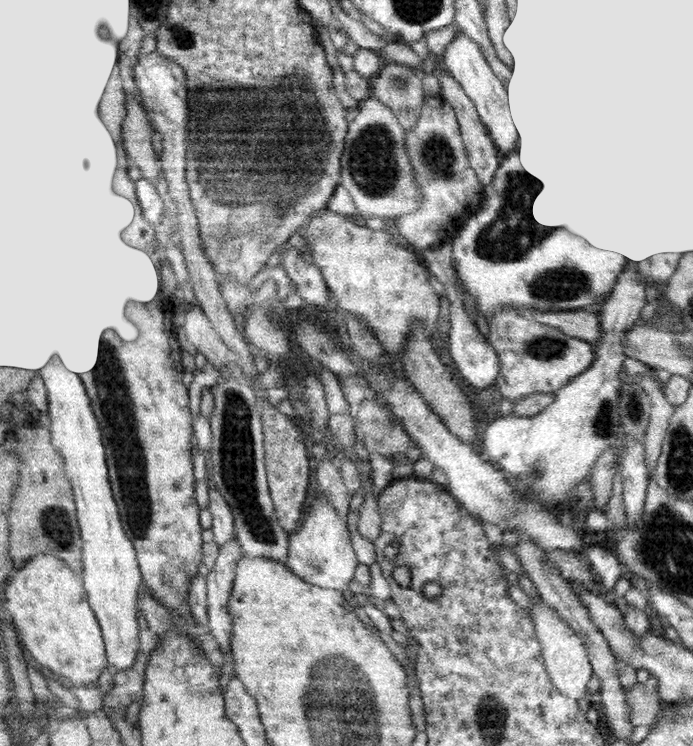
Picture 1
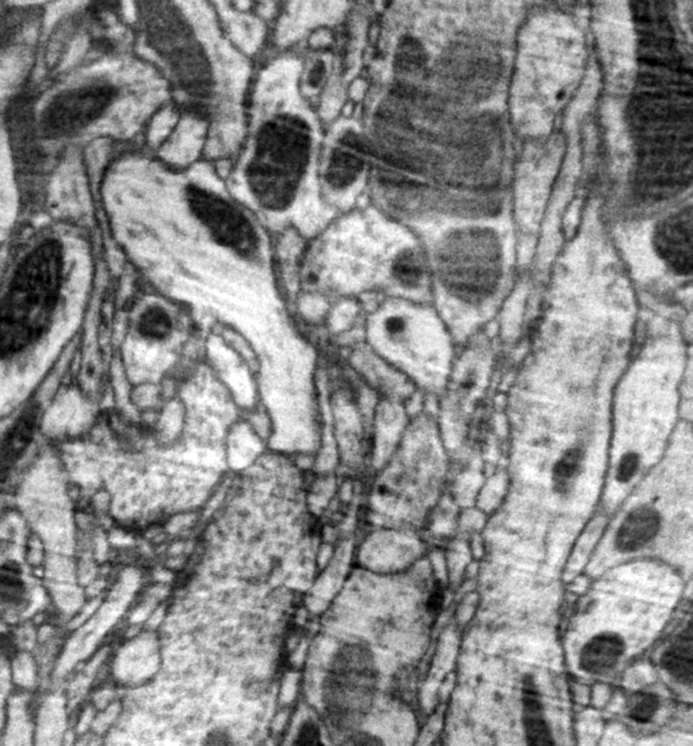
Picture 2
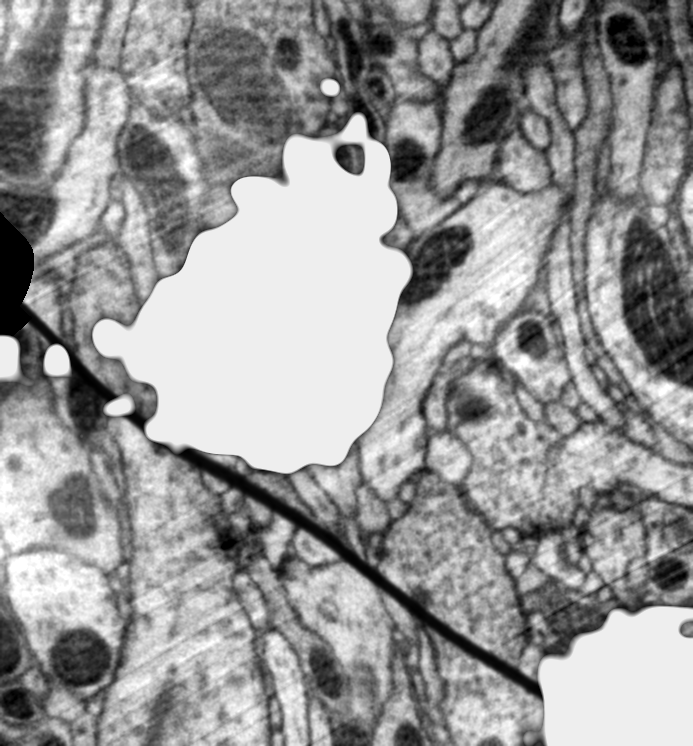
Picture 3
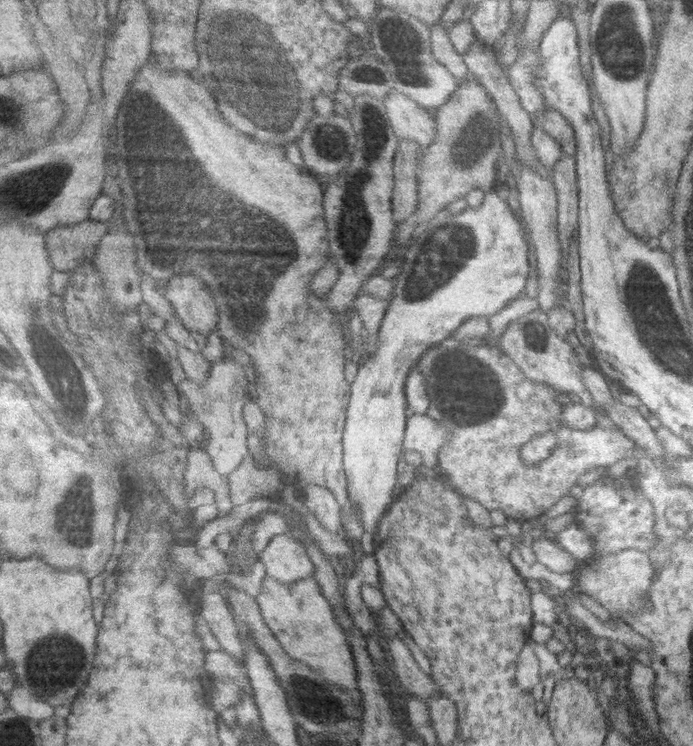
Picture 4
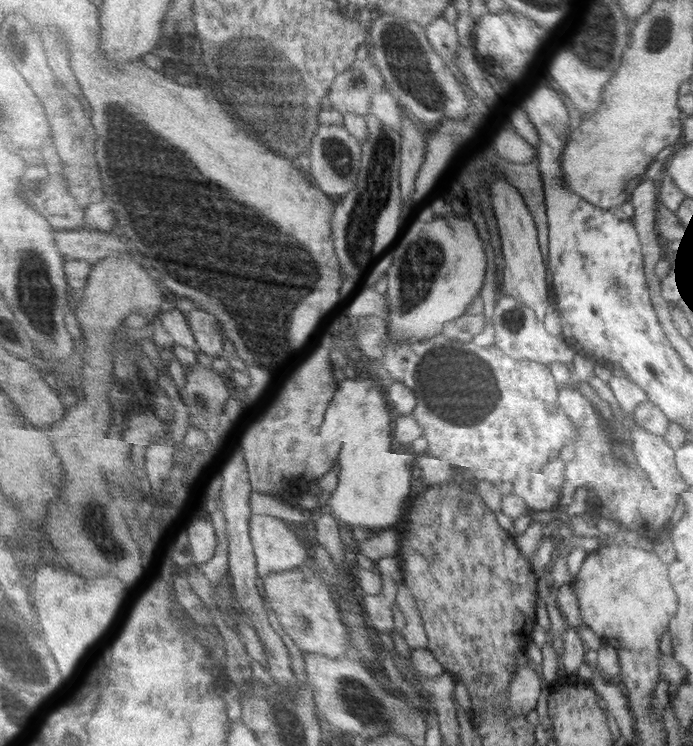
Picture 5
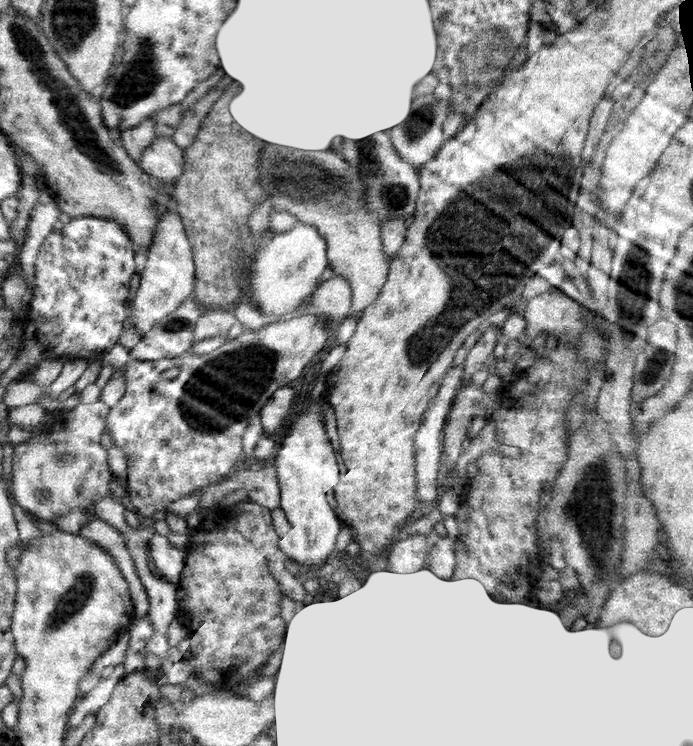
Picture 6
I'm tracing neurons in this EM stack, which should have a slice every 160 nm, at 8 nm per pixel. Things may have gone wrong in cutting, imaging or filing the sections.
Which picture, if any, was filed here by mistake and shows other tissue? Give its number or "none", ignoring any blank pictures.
none

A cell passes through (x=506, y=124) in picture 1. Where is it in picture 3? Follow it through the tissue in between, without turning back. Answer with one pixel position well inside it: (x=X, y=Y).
(x=527, y=168)

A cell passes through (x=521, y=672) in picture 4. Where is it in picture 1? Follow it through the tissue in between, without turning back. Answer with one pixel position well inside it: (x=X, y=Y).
(x=567, y=657)

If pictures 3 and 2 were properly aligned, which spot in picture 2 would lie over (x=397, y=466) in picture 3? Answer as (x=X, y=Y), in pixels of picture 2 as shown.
(x=298, y=450)

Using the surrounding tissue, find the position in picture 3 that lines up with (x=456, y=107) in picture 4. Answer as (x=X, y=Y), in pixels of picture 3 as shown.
(x=447, y=109)

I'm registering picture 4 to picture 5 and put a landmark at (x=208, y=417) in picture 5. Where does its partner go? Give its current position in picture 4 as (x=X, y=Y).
(x=206, y=410)

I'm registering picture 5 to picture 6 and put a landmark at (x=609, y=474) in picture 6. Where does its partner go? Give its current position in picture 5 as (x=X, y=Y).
(x=100, y=455)

